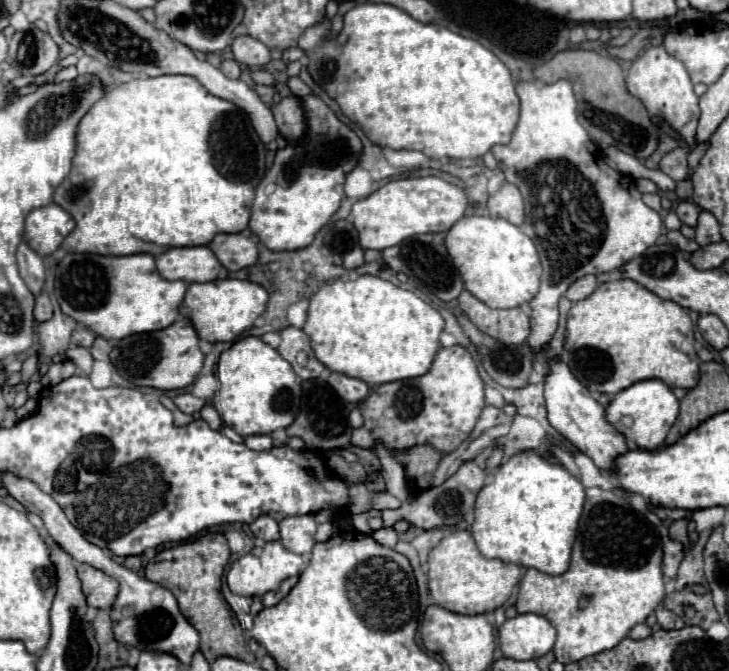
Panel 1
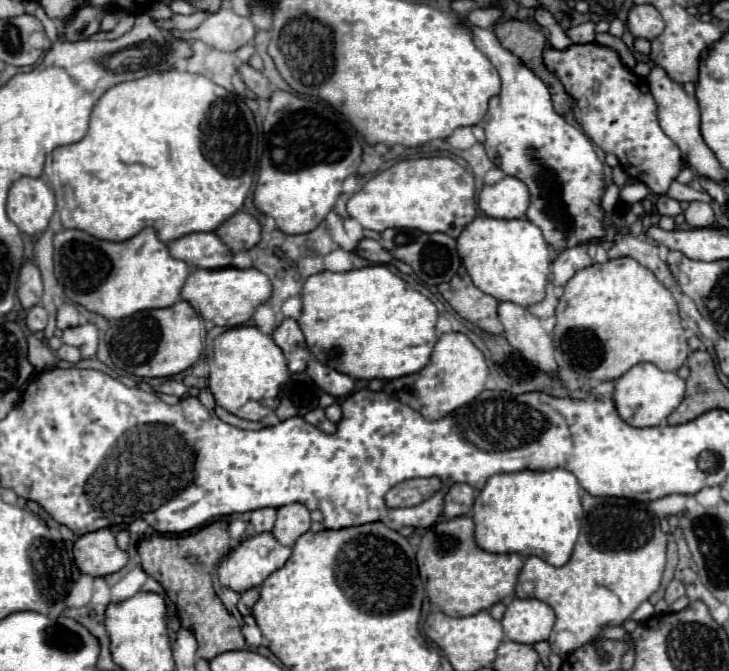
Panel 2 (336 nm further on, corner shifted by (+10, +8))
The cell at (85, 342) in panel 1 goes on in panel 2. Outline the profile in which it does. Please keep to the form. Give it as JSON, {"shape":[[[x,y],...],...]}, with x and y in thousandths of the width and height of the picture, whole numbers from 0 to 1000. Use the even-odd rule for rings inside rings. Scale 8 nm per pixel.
{"shape":[[[85,453],[85,456],[80,459],[77,483],[80,483],[82,492],[110,486],[110,480],[112,480],[112,474],[110,474],[110,465],[104,462],[104,456],[99,456],[99,453]]]}

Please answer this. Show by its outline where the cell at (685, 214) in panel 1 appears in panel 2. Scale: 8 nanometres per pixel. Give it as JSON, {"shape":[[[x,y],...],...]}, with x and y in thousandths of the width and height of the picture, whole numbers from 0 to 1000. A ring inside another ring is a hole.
{"shape":[[[905,292],[900,301],[900,316],[905,322],[930,322],[936,316],[936,310],[933,310],[930,298],[922,298],[916,292]]]}

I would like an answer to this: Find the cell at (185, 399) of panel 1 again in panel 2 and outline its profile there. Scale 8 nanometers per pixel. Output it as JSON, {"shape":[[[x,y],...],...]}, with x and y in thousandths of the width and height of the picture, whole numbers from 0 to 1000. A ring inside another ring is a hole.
{"shape":[[[228,566],[228,569],[219,575],[219,584],[225,584],[225,587],[239,587],[239,590],[252,590],[252,587],[258,584],[258,578],[252,575],[252,569]]]}

